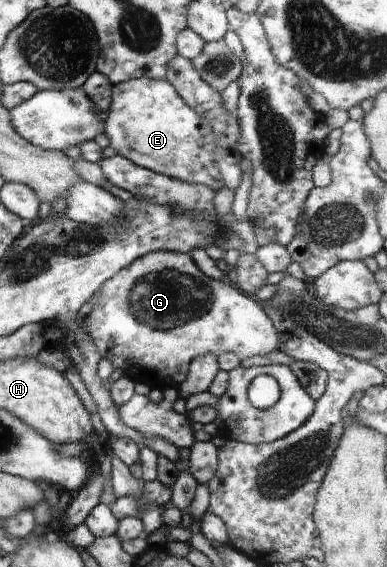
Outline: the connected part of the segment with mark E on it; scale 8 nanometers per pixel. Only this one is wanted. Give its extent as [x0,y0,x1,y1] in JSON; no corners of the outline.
[104,78,226,190]

